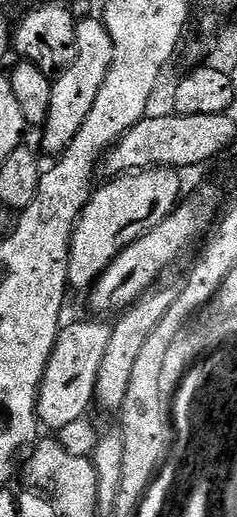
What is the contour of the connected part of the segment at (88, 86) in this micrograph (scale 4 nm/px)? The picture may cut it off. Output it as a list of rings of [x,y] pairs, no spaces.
[[[101,17],[77,19],[76,56],[70,67],[53,79],[48,120],[40,130],[42,146],[48,153],[61,155],[72,144],[76,132],[80,132],[80,124],[84,124],[88,112],[92,112],[92,104],[96,104],[96,95],[100,93],[100,84],[104,84],[104,76],[108,76],[108,68],[112,68],[113,51],[112,36],[108,36],[108,28]]]

